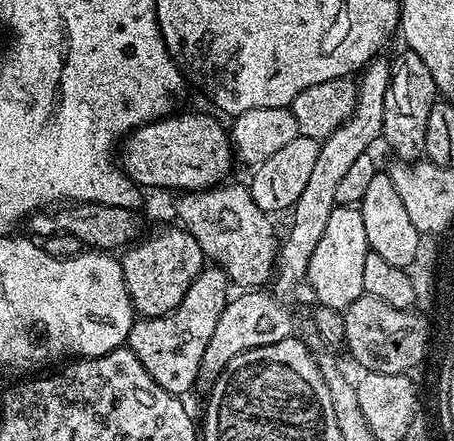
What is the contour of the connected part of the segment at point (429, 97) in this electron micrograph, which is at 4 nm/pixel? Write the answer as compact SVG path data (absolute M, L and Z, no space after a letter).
M404 48L403 53L390 62L391 78L385 87L385 119L383 120L382 144L387 144L403 163L414 163L425 154L425 127L429 127L429 111L437 100L435 80L425 67L425 59L412 49Z

